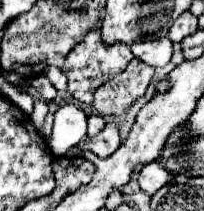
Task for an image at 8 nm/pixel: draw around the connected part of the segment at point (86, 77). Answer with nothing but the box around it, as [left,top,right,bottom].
[63,23,134,105]

